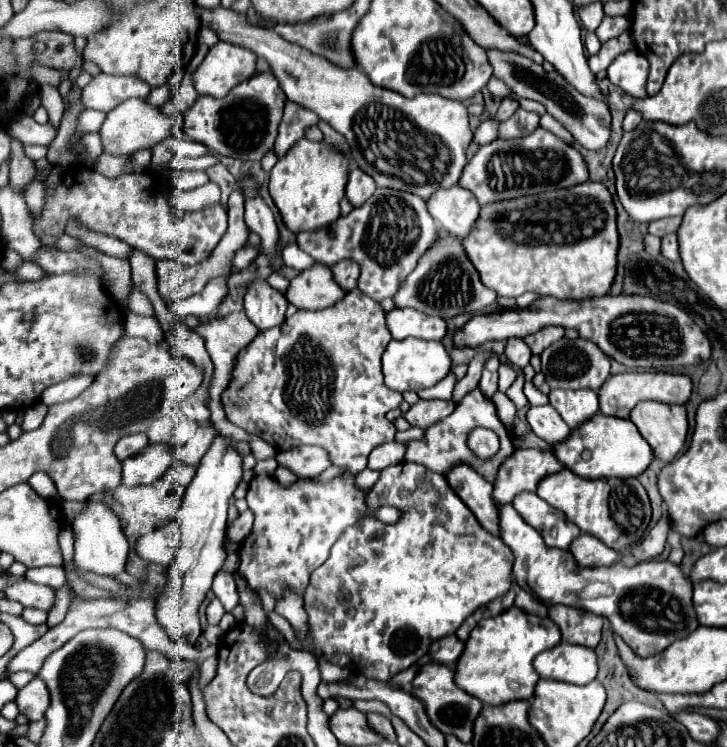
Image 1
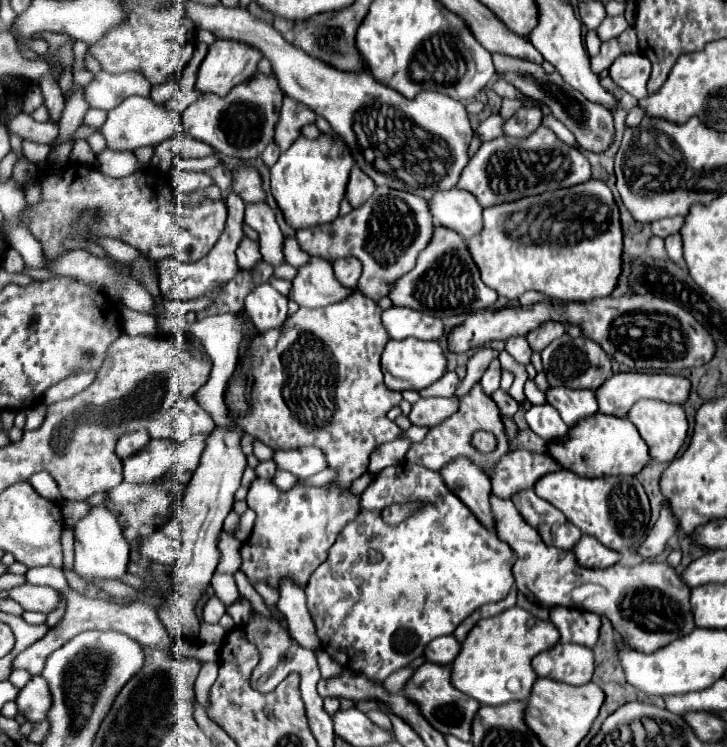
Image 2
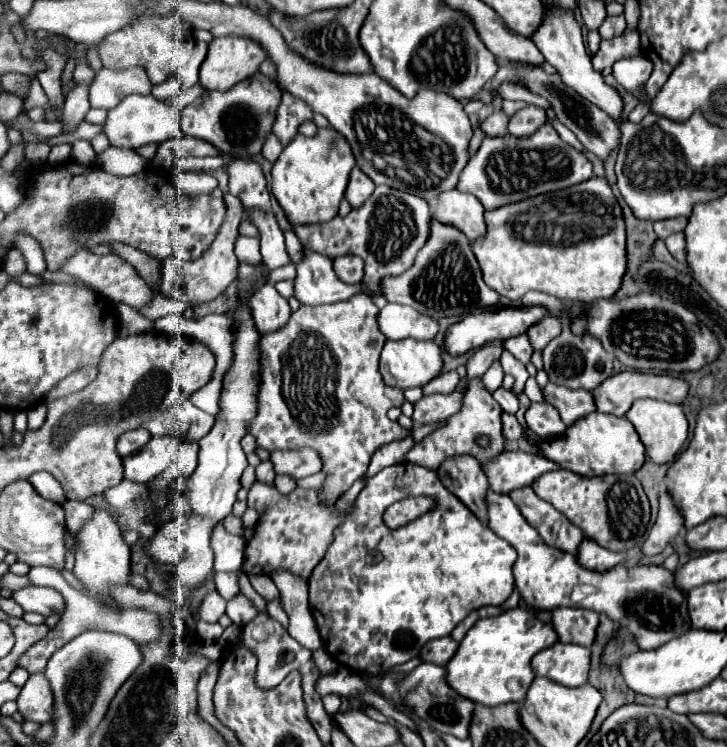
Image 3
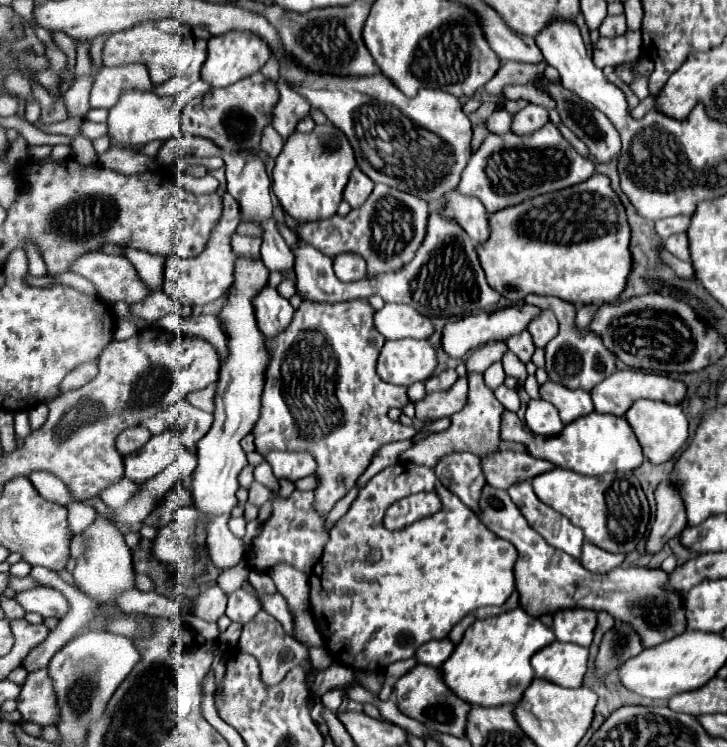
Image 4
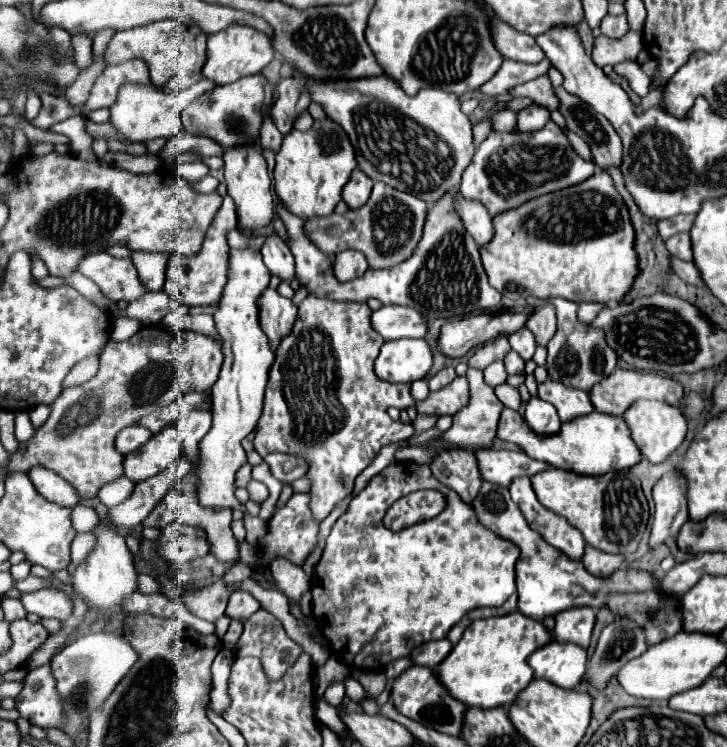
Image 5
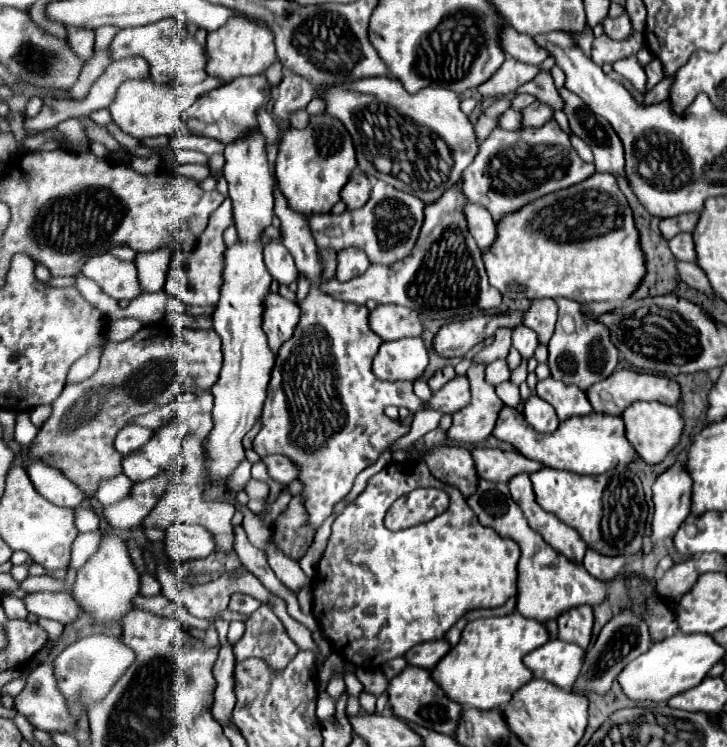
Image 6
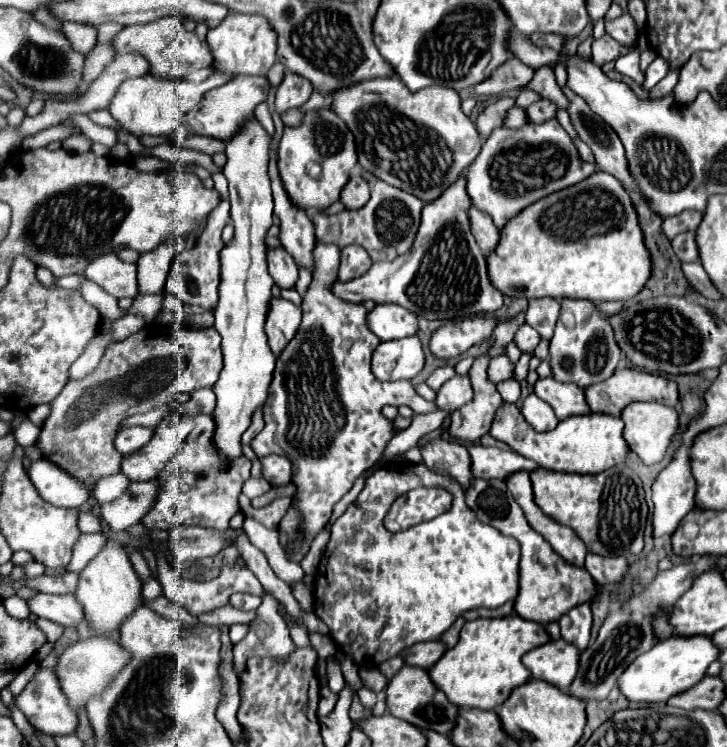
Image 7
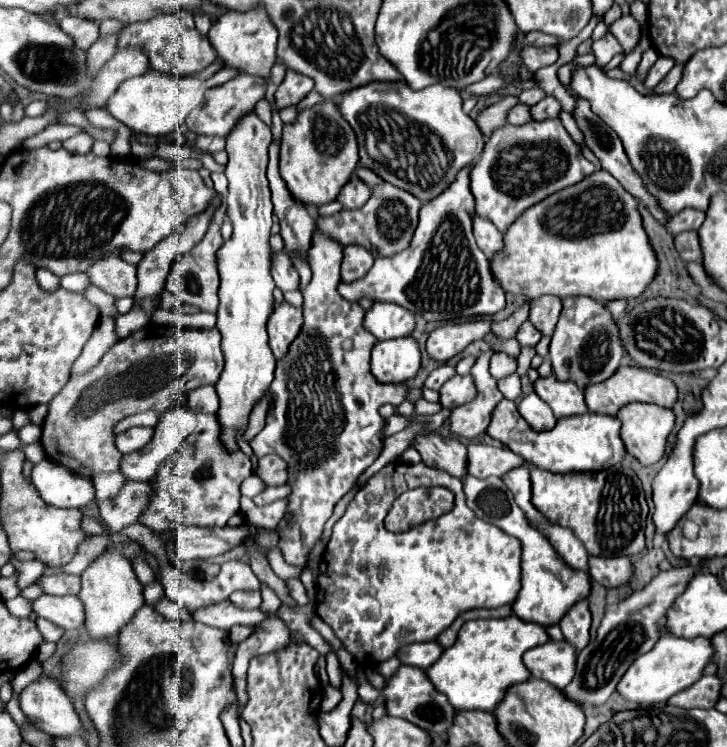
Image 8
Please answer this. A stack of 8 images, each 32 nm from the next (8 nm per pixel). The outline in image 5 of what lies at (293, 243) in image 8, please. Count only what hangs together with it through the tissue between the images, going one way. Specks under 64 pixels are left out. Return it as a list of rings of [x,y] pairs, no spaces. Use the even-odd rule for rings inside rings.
[[[452,192],[444,194],[426,214],[424,232],[420,238],[420,244],[416,246],[416,252],[404,260],[404,264],[398,264],[396,268],[382,268],[382,270],[366,270],[364,276],[340,282],[330,270],[330,260],[324,256],[310,240],[304,236],[304,220],[298,216],[292,216],[288,208],[284,208],[284,202],[278,200],[276,214],[284,222],[288,238],[286,244],[296,260],[296,278],[308,286],[310,292],[318,296],[326,296],[332,300],[344,300],[344,302],[366,302],[368,298],[376,298],[382,304],[400,304],[416,308],[424,320],[434,318],[454,318],[454,316],[466,316],[476,310],[488,310],[500,306],[500,292],[488,284],[480,250],[476,248],[476,242],[468,232],[464,232],[464,224],[460,224],[460,216],[452,212],[452,204],[456,204],[456,196]]]

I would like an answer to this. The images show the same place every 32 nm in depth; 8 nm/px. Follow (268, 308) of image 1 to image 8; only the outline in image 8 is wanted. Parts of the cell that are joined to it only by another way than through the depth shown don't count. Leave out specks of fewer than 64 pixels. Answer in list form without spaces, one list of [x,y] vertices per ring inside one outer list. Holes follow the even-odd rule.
[[[288,302],[274,306],[274,312],[268,320],[268,336],[270,336],[270,348],[276,360],[280,360],[284,352],[288,352],[292,340],[296,340],[296,336],[300,334],[302,324],[304,324],[304,318],[300,308],[290,306]]]

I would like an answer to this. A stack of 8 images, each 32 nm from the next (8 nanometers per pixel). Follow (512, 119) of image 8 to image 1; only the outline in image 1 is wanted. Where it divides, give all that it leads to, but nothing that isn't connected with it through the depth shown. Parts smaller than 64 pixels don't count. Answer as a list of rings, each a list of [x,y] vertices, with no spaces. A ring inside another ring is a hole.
[[[496,118],[484,120],[484,122],[476,128],[476,132],[474,132],[474,140],[476,140],[480,146],[496,140],[496,138],[498,138],[498,126],[500,126],[500,122],[496,122]]]

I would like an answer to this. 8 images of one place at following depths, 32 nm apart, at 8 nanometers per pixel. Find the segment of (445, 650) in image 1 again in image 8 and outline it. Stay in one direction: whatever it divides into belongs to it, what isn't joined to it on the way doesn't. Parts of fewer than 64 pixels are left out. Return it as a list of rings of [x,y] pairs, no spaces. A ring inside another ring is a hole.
[[[428,642],[428,644],[408,644],[408,648],[400,648],[400,652],[396,652],[396,658],[406,666],[426,670],[440,658],[440,654],[442,654],[440,644]]]

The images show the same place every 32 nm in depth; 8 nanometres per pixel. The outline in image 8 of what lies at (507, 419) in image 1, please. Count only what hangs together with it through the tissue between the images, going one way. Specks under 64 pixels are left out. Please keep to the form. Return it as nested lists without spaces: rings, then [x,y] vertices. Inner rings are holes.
[[[512,374],[512,376],[506,376],[504,380],[500,380],[498,382],[498,388],[500,388],[500,392],[504,394],[504,398],[508,398],[508,400],[516,400],[516,398],[520,398],[520,374]]]

